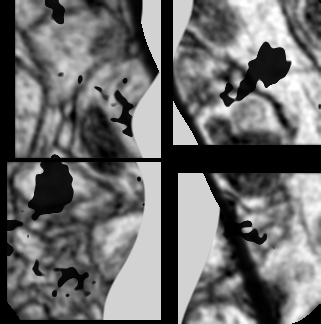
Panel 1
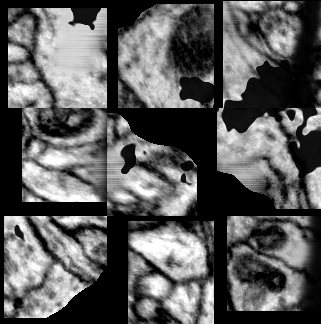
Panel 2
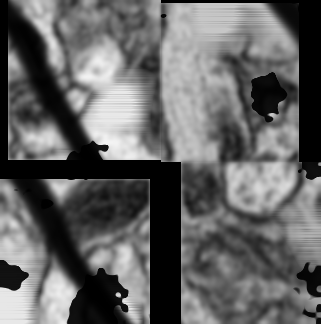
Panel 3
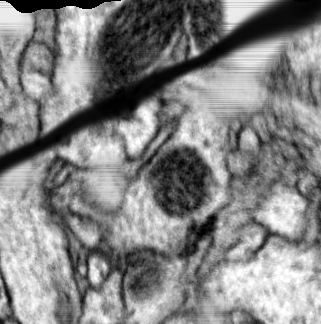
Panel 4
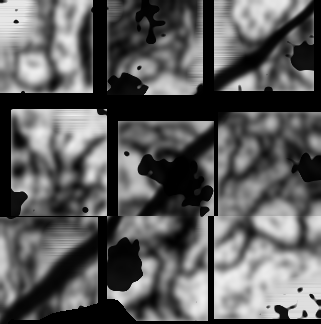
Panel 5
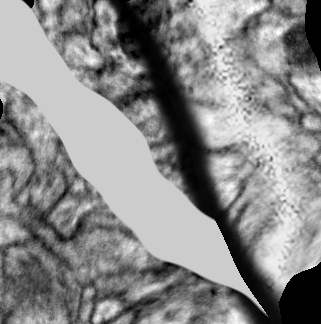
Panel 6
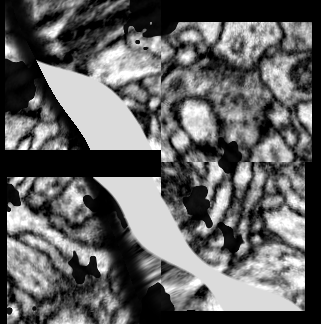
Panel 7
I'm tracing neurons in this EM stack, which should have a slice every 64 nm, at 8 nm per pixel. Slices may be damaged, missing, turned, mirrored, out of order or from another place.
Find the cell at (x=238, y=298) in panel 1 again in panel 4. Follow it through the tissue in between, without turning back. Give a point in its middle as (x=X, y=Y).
(x=212, y=16)

